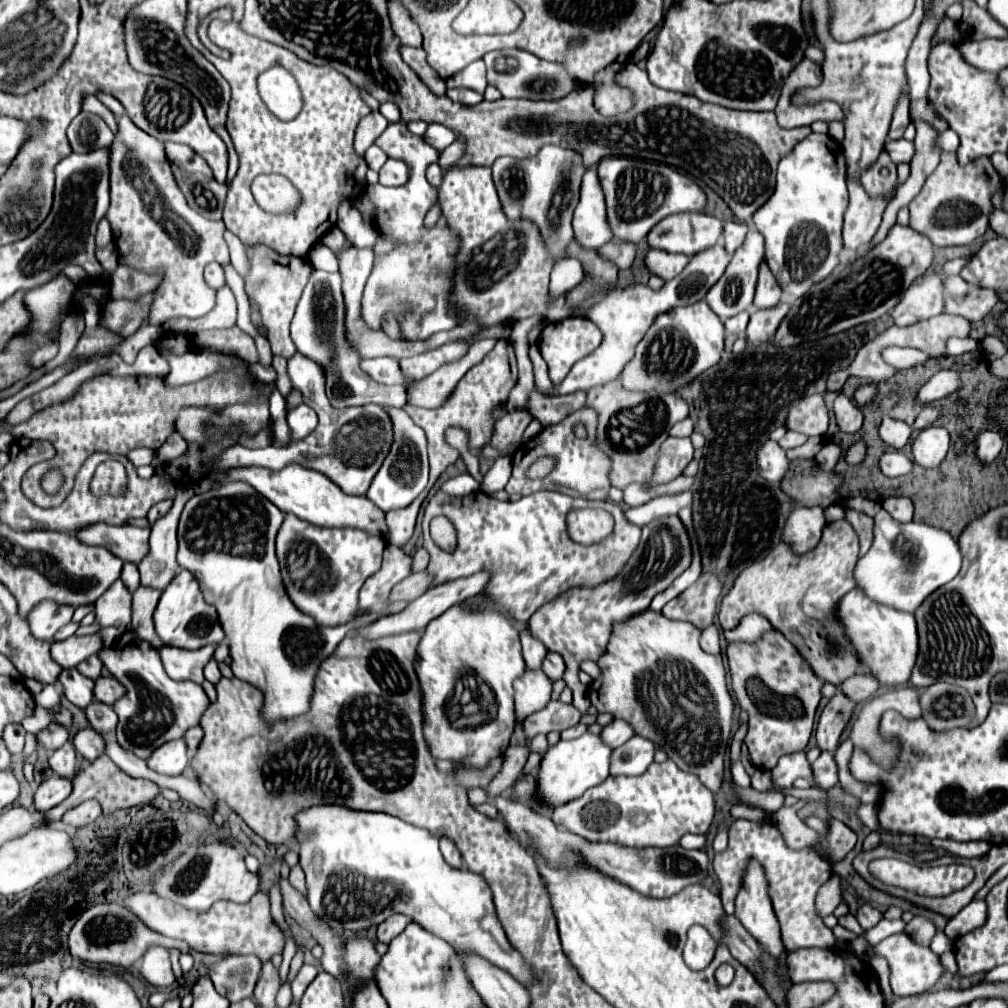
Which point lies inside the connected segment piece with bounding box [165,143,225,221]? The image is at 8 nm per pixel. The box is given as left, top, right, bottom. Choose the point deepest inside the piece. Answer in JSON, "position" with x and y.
{"position":[195,178]}

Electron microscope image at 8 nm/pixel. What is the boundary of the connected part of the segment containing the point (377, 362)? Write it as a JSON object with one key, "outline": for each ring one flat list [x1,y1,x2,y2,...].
{"outline":[[375,357,375,359,365,359,361,361,361,369,375,379,377,383,383,385,409,385,411,381,407,381,399,369,399,361,393,357]]}

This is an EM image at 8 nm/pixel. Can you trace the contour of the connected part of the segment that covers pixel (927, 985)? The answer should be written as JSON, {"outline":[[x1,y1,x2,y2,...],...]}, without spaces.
{"outline":[[895,933,887,939,883,939,881,943,877,943,875,947,871,947,871,951,867,951,867,955,879,955,887,959,889,965,889,983,895,995,899,997,907,997,907,995,919,995,923,991,931,991,931,987,937,983,939,975,943,973,943,965,939,955,935,955,929,947,921,947,915,941,911,941,905,933]]}

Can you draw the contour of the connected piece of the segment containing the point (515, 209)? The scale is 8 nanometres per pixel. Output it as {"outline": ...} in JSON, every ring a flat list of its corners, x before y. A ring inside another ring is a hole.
{"outline":[[545,145,535,157,529,159,501,157,493,163,491,169,493,183,499,193,503,211,507,213,507,219,523,217,535,223,539,235,543,237,543,243,547,245,547,249,551,249,551,255,555,257,555,263,561,261,565,257,567,245,571,245,573,241,571,217,579,201,579,185,585,173,579,153,557,145]]}

